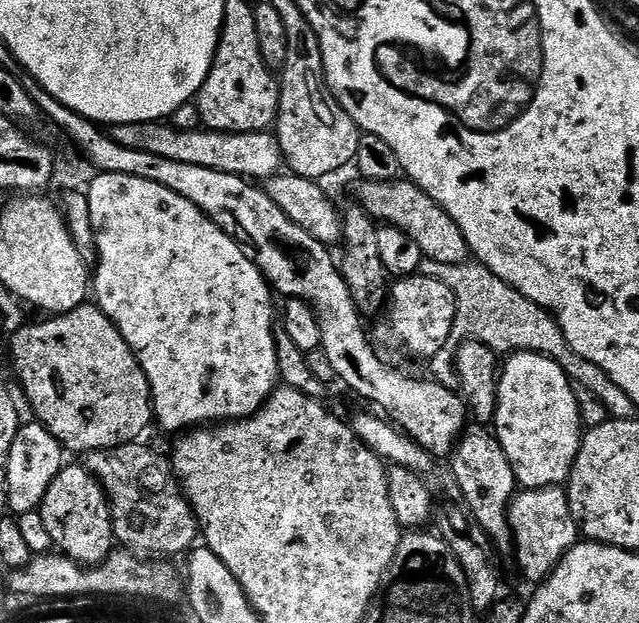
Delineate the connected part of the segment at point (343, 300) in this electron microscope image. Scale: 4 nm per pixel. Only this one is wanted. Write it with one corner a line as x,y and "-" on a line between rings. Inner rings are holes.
23,76
21,83
28,91
28,99
36,103
39,114
47,117
95,165
98,173
136,175
136,179
149,179
152,183
160,183
160,187
168,187
168,191
176,191
176,195
184,195
184,199
203,209
237,245
245,249
275,294
283,293
283,298
300,300
310,307
319,323
321,355
326,356
331,371
356,396
375,401
379,405
377,408
401,432
428,450
431,457
446,459
453,454
458,440
468,428
465,401
455,390
444,387
436,380
420,381
416,377
405,377
378,358
369,335
362,330
363,318
350,295
346,280
342,278
335,254
333,257
327,246
312,239
304,227
296,227
296,223
292,223
292,219
288,219
288,215
272,203
263,188
258,186
257,189
254,186
257,184
245,177
172,163
120,147
108,136
105,128
64,107
64,103
55,99
35,77

